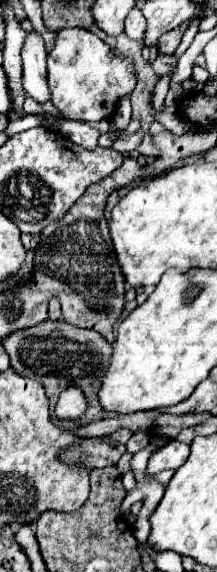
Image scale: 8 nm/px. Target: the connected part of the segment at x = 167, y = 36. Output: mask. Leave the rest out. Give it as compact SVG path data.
M188 21L182 23L180 27L176 27L176 31L168 31L168 33L164 33L164 35L158 39L158 49L160 49L160 53L168 53L168 55L172 55L172 53L176 51L176 47L180 45L180 39L182 39L186 27L188 27Z

